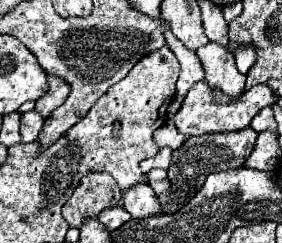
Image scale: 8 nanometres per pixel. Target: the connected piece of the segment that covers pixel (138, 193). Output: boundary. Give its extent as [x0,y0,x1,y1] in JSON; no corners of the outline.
[124,182,160,218]

